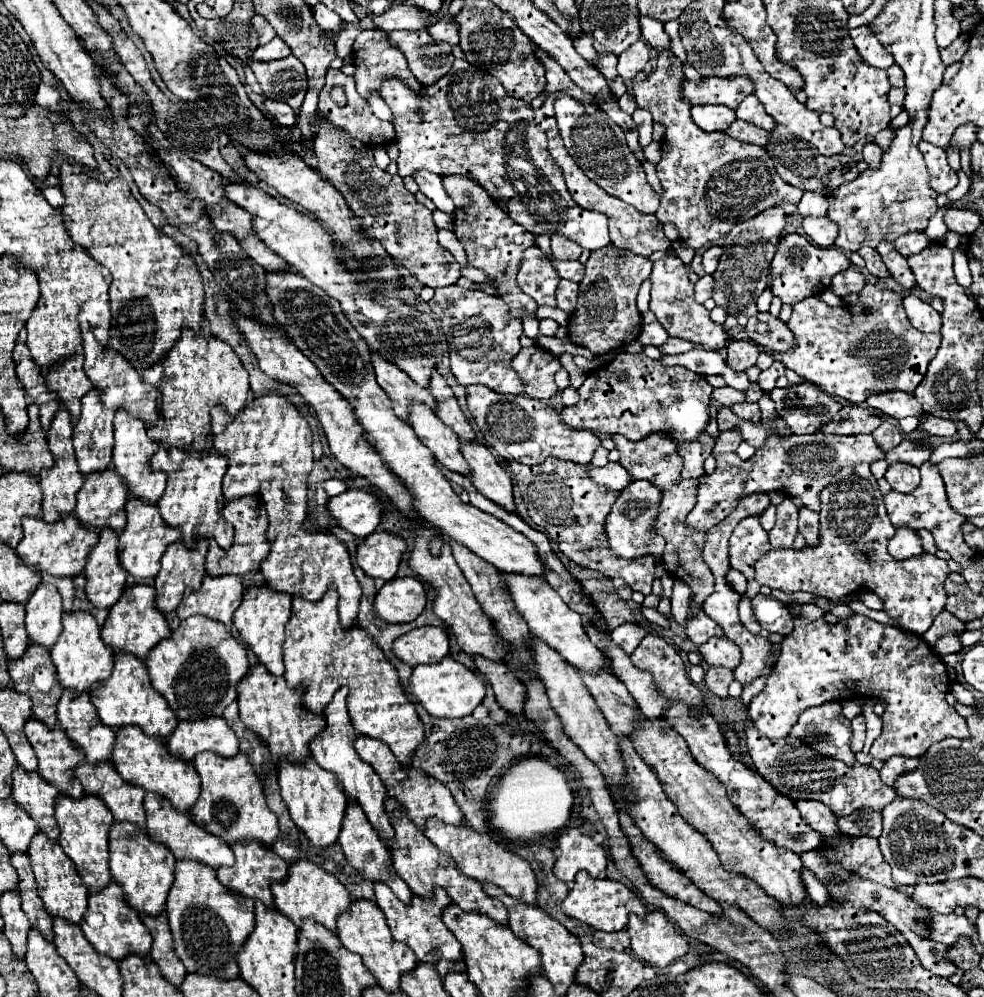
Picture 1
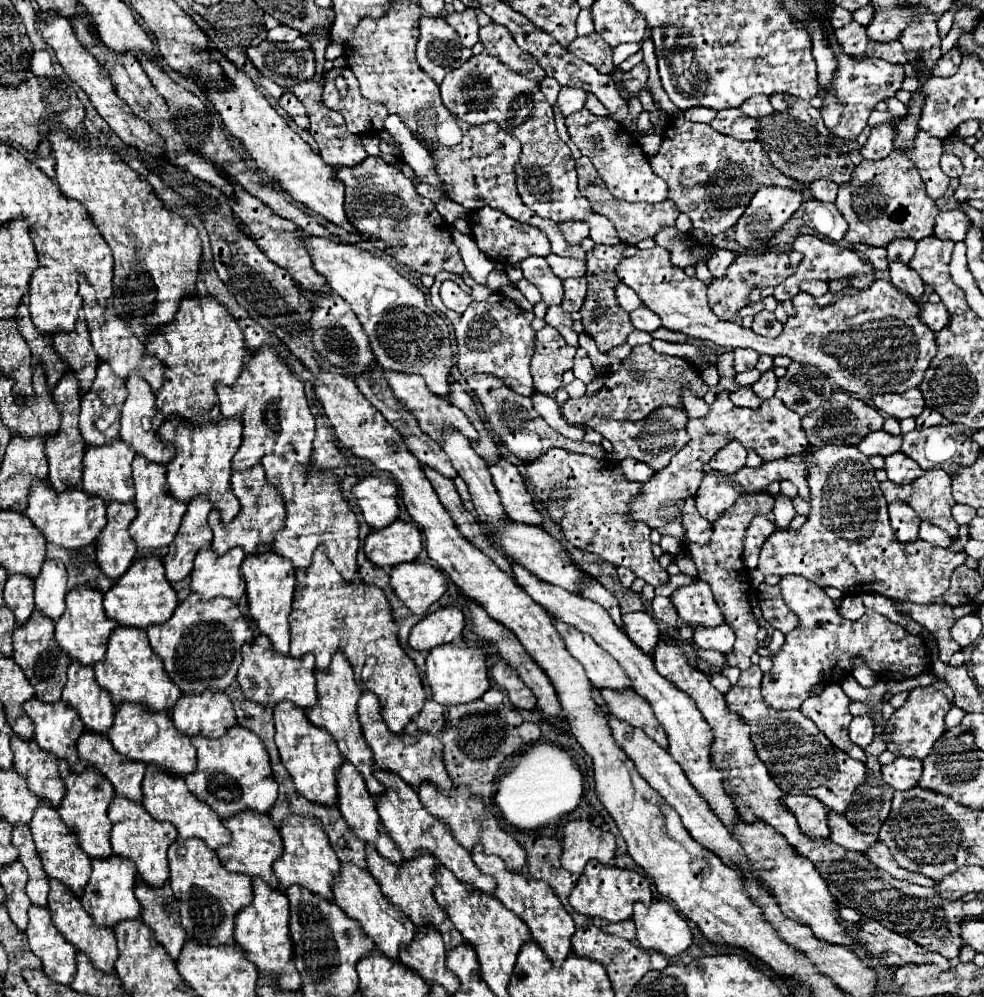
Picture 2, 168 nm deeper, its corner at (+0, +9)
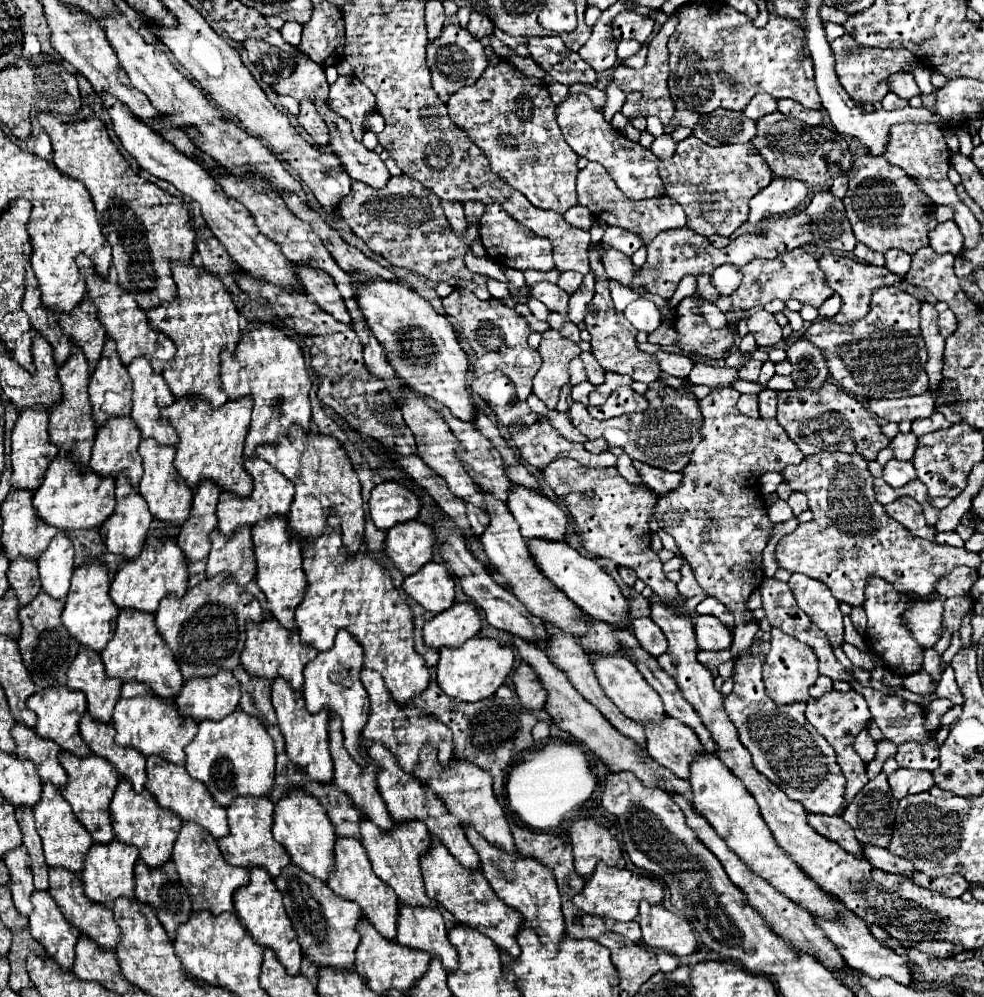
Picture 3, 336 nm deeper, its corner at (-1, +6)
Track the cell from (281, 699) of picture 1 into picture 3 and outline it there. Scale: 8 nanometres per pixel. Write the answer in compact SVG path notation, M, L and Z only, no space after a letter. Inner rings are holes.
M268 615L260 623L254 623L254 621L248 623L246 645L244 645L244 651L240 655L240 663L244 665L244 669L250 675L260 675L260 677L266 677L270 681L274 681L276 677L284 677L292 685L292 689L300 691L304 685L304 677L302 677L304 665L314 655L318 655L318 651L312 645L302 643L298 631L290 631L290 629L282 627L272 615Z

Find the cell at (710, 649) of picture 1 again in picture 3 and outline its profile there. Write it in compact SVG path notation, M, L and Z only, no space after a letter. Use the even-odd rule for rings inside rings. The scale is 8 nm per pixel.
M700 615L696 617L696 637L704 651L724 651L732 645L732 635L716 617Z

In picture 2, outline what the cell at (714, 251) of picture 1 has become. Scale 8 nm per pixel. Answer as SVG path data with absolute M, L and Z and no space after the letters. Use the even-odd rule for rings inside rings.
M727 248L715 250L715 252L709 256L709 260L707 260L707 266L709 266L713 278L723 276L725 270L727 270L727 266L729 266L733 260L735 260L735 252L731 252L731 250L727 250Z

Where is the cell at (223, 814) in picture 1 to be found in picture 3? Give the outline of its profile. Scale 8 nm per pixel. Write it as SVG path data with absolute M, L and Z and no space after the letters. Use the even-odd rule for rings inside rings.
M236 709L222 721L202 721L196 737L184 751L190 777L202 781L222 807L228 807L236 797L270 795L274 785L274 741L256 717Z

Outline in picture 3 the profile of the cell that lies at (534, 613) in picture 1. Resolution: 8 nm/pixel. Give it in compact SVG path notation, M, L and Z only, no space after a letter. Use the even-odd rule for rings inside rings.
M590 655L596 677L604 689L604 693L616 703L616 707L632 721L638 723L660 723L666 717L664 711L664 703L660 699L660 695L648 685L648 681L642 677L642 673L638 673L636 665L630 663L628 659L620 659L620 657L598 657L598 655Z

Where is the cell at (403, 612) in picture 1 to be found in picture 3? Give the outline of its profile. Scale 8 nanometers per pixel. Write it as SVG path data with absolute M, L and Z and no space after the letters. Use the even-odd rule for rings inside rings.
M434 561L404 579L404 591L432 613L442 613L454 605L454 587L452 573L442 563Z

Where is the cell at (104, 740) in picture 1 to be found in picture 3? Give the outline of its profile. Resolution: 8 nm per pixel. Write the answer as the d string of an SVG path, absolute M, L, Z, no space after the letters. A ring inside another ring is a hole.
M80 649L78 657L68 669L66 685L74 691L84 691L88 699L88 711L94 719L104 723L112 721L112 711L120 699L122 681L106 675L104 663L98 651Z

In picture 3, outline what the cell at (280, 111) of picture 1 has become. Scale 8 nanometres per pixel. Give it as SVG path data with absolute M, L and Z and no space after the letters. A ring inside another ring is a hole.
M304 99L300 103L300 115L298 115L298 123L312 135L314 143L316 145L328 145L330 141L330 133L328 133L328 127L324 123L324 119L318 115L314 103L310 99Z

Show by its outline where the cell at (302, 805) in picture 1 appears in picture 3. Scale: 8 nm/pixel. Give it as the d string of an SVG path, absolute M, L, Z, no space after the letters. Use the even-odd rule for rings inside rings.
M278 677L278 681L272 683L272 695L274 695L272 705L276 709L278 727L286 737L286 753L290 761L300 765L302 771L312 779L318 779L322 783L332 781L334 769L332 769L332 757L328 749L328 719L330 719L328 709L322 709L322 713L308 713L302 691L294 691L282 677Z

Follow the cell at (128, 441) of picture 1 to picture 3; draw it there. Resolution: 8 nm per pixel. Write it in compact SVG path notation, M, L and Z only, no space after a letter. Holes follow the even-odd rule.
M136 357L130 365L128 365L128 373L130 379L134 383L134 395L132 395L132 419L138 423L142 437L152 437L156 439L160 445L178 445L178 435L174 431L174 427L170 425L170 421L162 419L160 409L174 403L176 399L172 397L170 387L166 387L164 377L154 373L150 361L146 357Z

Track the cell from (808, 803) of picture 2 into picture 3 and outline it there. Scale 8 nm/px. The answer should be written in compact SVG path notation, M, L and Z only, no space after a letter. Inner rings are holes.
M808 815L808 821L826 839L836 841L842 849L846 849L848 853L852 853L856 857L864 857L862 855L862 843L854 837L854 829L840 815L832 815L832 817Z

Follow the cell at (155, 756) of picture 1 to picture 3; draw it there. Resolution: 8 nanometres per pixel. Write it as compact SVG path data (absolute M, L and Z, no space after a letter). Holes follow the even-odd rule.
M128 681L122 687L122 697L116 703L112 725L116 727L116 743L122 747L134 747L142 755L160 755L170 763L184 765L184 747L198 733L198 723L192 717L184 717L174 701L150 695L144 683Z

